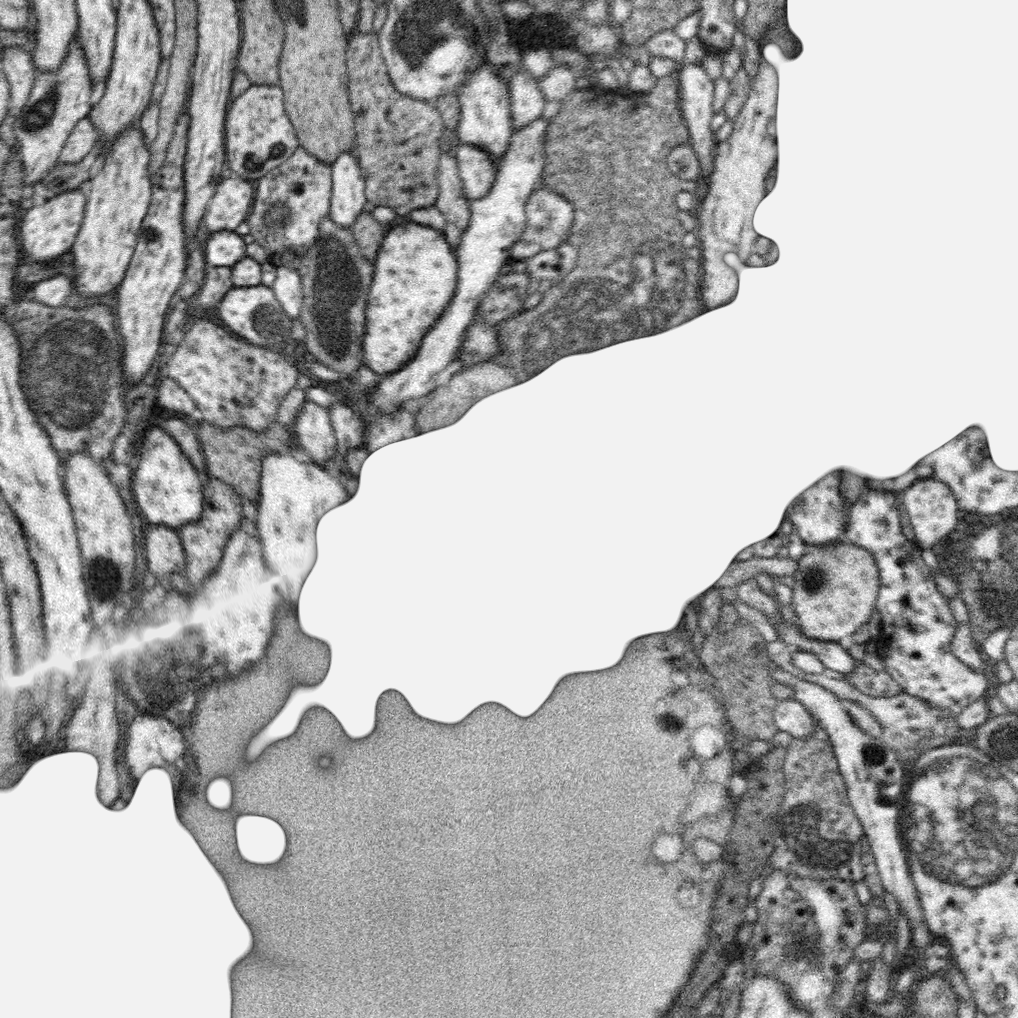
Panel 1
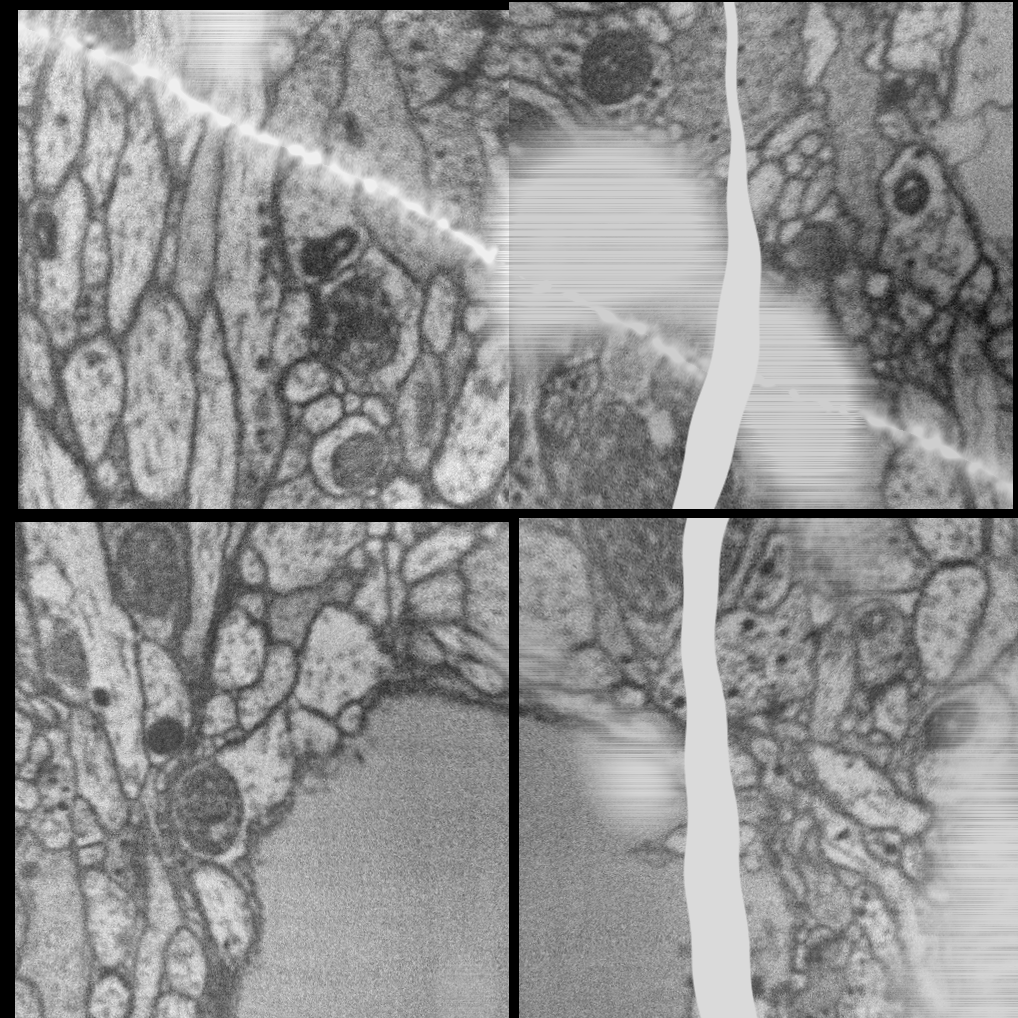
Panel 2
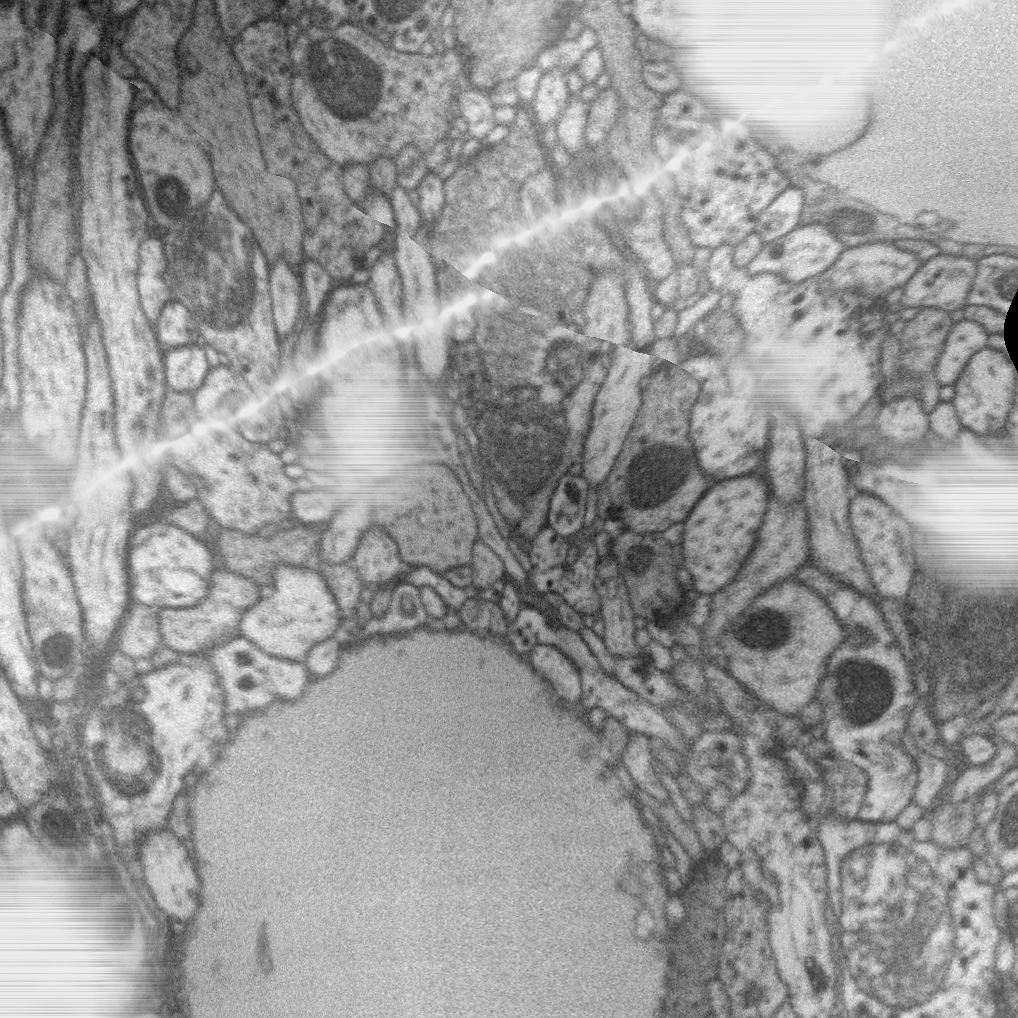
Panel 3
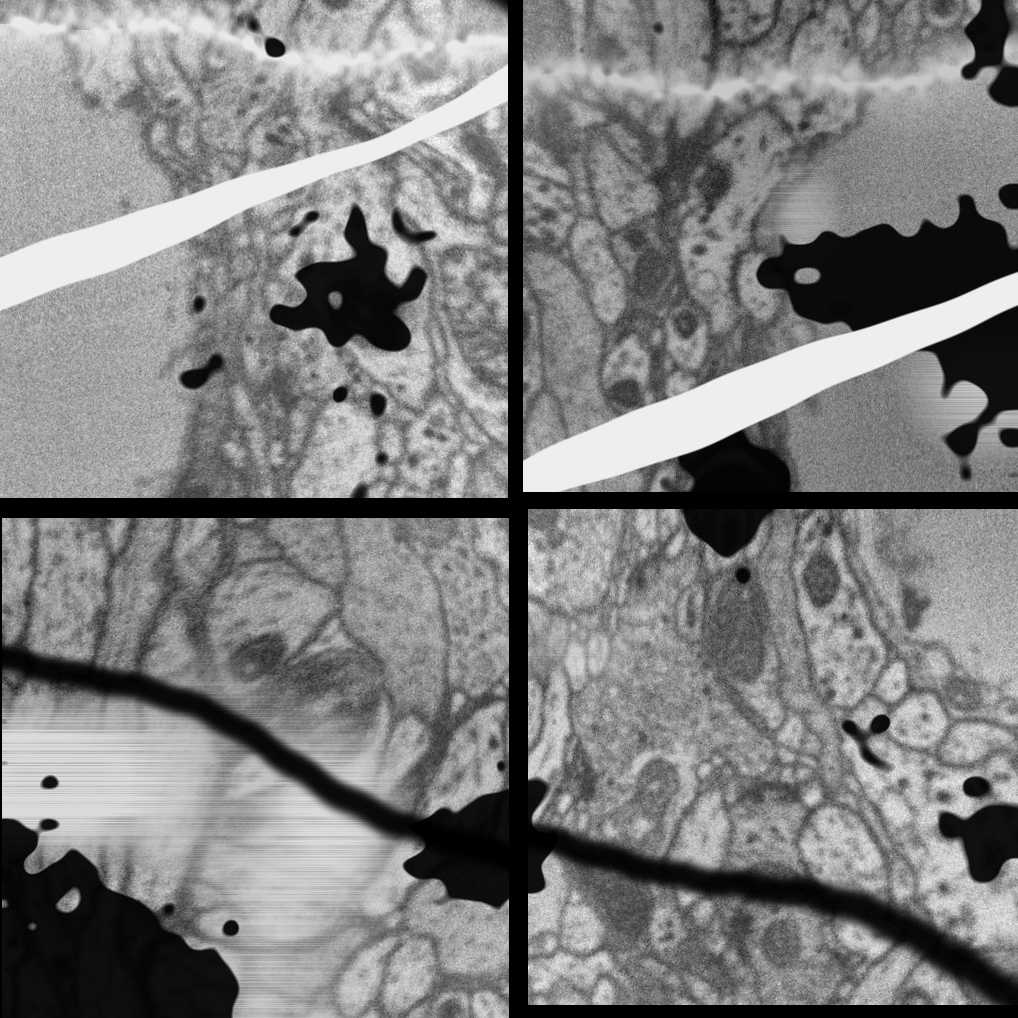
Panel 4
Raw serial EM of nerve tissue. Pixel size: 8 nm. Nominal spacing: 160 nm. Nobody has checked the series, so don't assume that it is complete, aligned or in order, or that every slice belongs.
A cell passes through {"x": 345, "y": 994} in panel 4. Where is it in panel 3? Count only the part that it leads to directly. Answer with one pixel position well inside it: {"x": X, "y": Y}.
{"x": 344, "y": 534}

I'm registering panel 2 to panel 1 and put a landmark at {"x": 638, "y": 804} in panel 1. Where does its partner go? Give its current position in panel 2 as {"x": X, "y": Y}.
{"x": 660, "y": 975}

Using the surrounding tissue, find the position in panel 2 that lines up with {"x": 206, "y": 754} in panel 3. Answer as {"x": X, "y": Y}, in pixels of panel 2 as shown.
{"x": 270, "y": 827}

